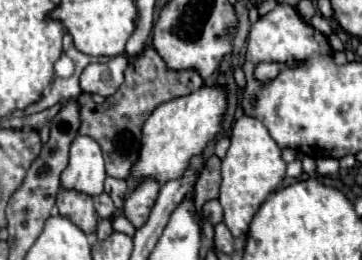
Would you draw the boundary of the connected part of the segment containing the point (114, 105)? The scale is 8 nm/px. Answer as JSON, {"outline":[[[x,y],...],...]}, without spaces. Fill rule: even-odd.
{"outline":[[[147,47],[141,55],[137,55],[135,59],[131,59],[131,63],[127,65],[125,69],[125,83],[119,87],[119,91],[111,97],[105,99],[105,103],[101,105],[95,105],[91,95],[89,93],[83,93],[79,97],[79,103],[81,103],[81,129],[79,133],[81,135],[89,135],[93,137],[95,141],[99,141],[103,153],[107,153],[109,157],[105,157],[105,165],[107,165],[107,175],[111,177],[117,177],[117,179],[127,179],[129,177],[129,171],[133,167],[133,163],[137,161],[137,155],[139,155],[139,139],[141,139],[141,123],[147,115],[153,113],[155,107],[159,107],[163,101],[171,101],[175,97],[185,97],[185,95],[191,95],[193,91],[197,91],[199,87],[203,85],[203,79],[199,77],[199,73],[195,71],[183,71],[183,73],[175,73],[175,71],[169,71],[165,65],[163,65],[163,59],[157,55],[157,51],[153,47]]]}

